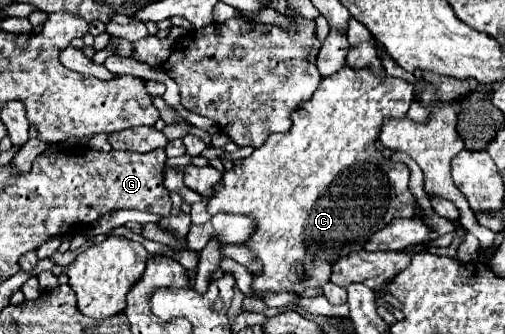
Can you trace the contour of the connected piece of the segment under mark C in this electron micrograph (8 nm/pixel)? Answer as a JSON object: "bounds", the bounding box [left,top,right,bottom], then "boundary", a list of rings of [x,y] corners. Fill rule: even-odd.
{"bounds":[208,67,414,301],"boundary":[[[342,67],[338,73],[330,75],[330,77],[324,77],[316,95],[312,95],[310,101],[302,103],[302,107],[298,107],[298,111],[294,111],[292,115],[292,127],[288,133],[274,133],[266,139],[266,143],[262,147],[258,147],[250,157],[246,159],[238,159],[234,161],[234,167],[230,171],[224,173],[222,181],[216,185],[214,193],[208,197],[208,213],[210,215],[216,215],[216,213],[230,213],[230,215],[246,215],[254,221],[256,229],[254,233],[250,235],[248,241],[244,241],[242,245],[248,247],[250,251],[256,253],[258,261],[262,263],[262,271],[260,273],[254,273],[252,275],[252,299],[260,299],[264,301],[264,293],[292,293],[292,295],[302,295],[304,289],[308,287],[322,287],[330,281],[330,273],[332,273],[332,265],[346,257],[346,255],[352,255],[352,253],[358,253],[360,249],[364,249],[368,237],[374,233],[374,231],[380,231],[382,227],[386,227],[388,221],[392,221],[394,217],[412,217],[414,215],[414,197],[408,189],[408,179],[410,179],[410,171],[406,165],[402,163],[392,163],[390,159],[382,157],[382,153],[376,149],[376,137],[380,133],[380,127],[386,119],[400,119],[406,115],[410,103],[414,99],[414,87],[402,79],[396,79],[396,77],[390,77],[390,75],[374,75],[372,71],[354,71],[354,69],[348,69],[348,67]],[[366,127],[370,127],[370,143],[366,143]]]}

